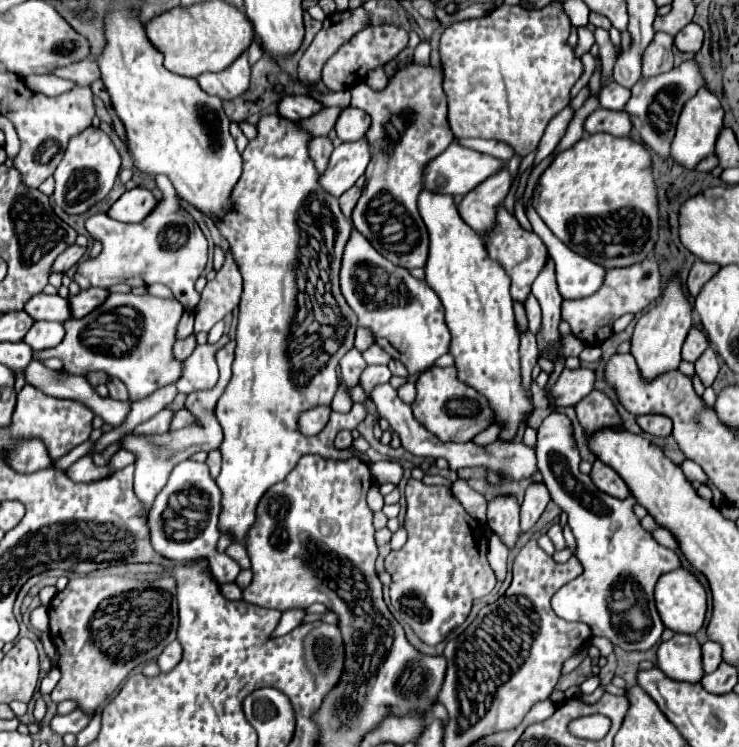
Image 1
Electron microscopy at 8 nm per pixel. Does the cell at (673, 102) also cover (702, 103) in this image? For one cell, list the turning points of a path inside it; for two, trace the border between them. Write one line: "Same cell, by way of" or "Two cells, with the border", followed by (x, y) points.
Two cells, with the border (670, 157), (670, 145), (685, 104), (692, 100), (693, 96), (696, 96), (700, 89), (706, 88)

